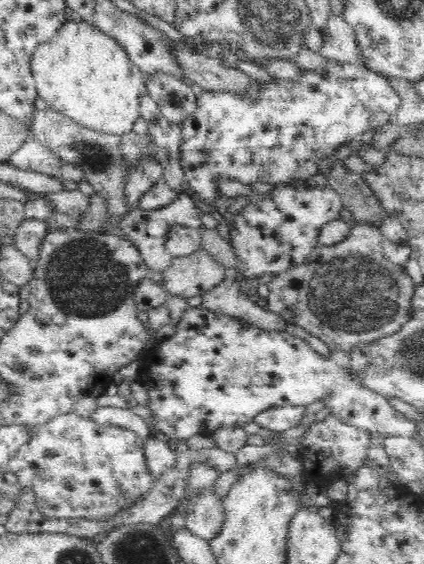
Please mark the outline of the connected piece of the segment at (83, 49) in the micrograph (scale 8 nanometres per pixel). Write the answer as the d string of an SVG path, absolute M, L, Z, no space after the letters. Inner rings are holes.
M78 18L66 22L51 40L39 44L31 55L31 75L35 80L38 96L44 98L46 106L68 116L81 126L109 134L122 136L133 130L139 118L139 93L146 86L143 73L134 67L131 59L115 39L107 36L95 26Z

